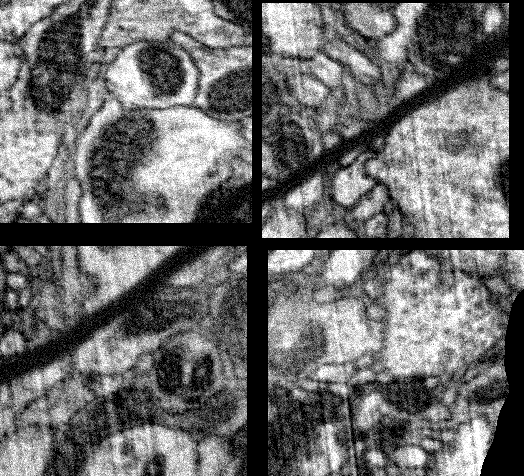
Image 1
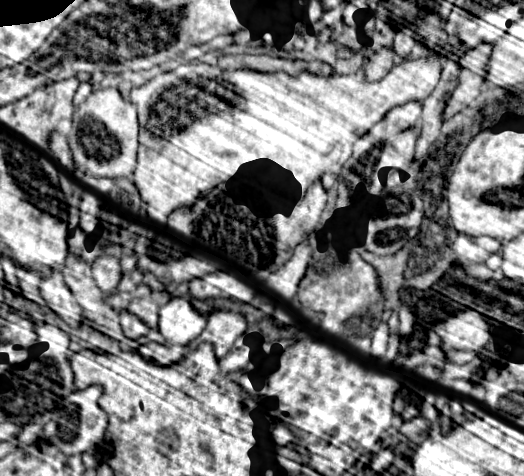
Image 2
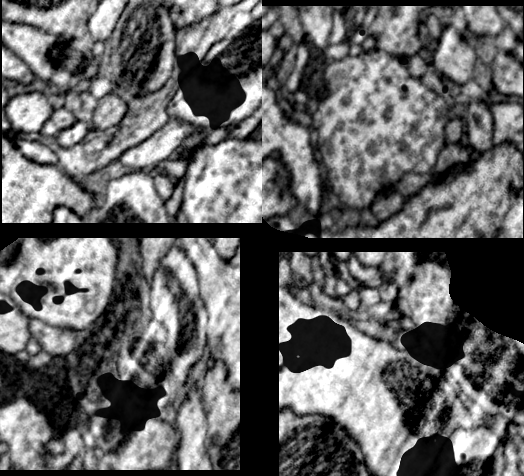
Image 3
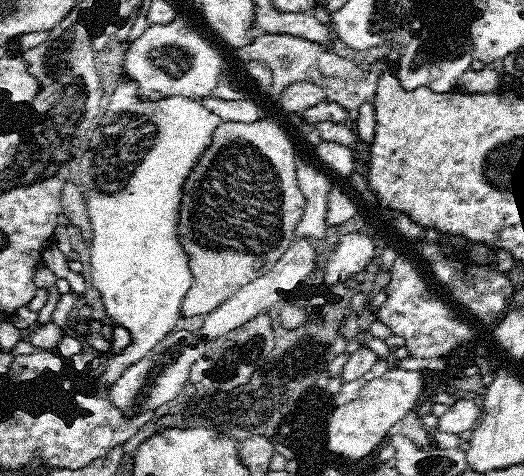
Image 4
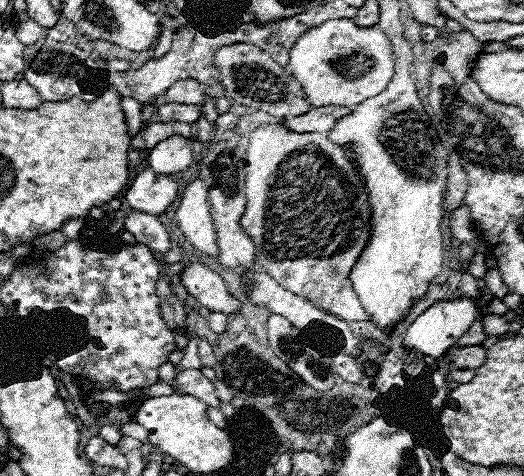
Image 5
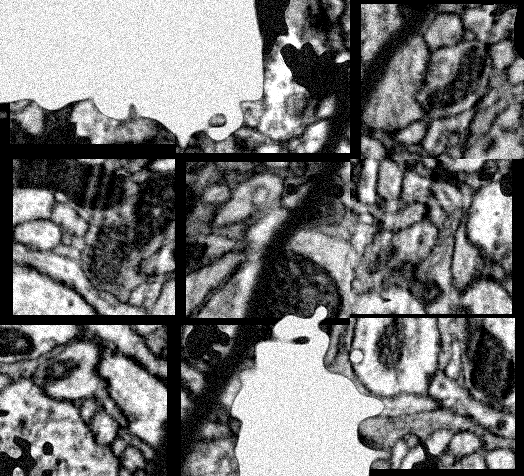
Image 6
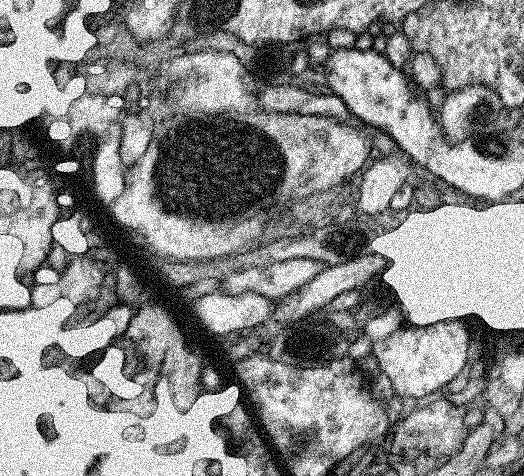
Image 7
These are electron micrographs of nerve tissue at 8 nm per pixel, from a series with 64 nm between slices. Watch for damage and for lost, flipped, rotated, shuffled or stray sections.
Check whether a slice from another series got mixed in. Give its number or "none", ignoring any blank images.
none

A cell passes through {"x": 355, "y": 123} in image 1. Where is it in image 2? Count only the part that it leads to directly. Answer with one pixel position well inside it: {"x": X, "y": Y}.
{"x": 146, "y": 309}

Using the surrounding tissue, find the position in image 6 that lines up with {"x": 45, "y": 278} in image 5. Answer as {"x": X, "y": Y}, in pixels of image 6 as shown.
{"x": 293, "y": 21}

